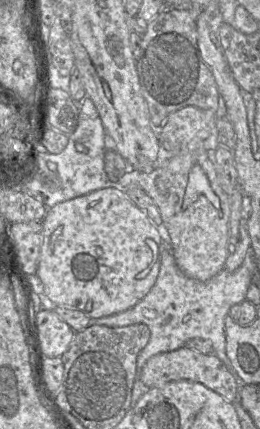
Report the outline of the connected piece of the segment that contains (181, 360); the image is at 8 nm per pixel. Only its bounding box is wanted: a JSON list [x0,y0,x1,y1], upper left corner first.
[141,347,241,403]

